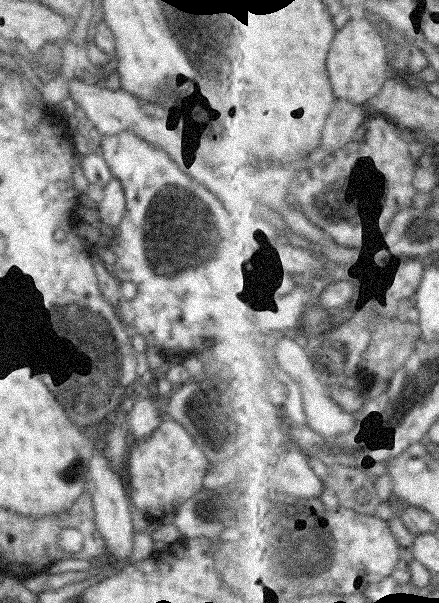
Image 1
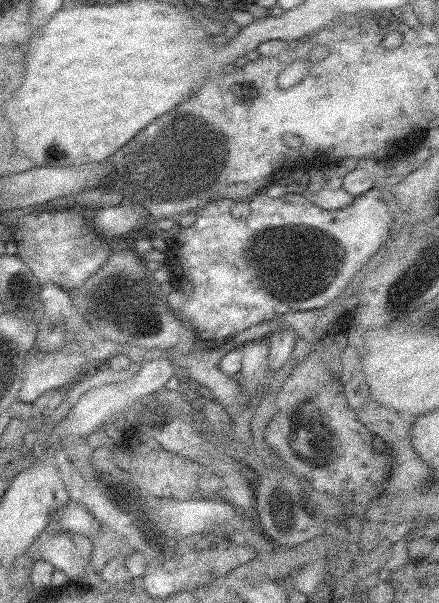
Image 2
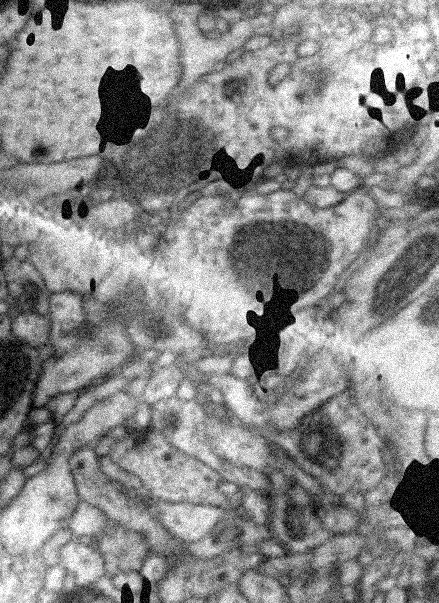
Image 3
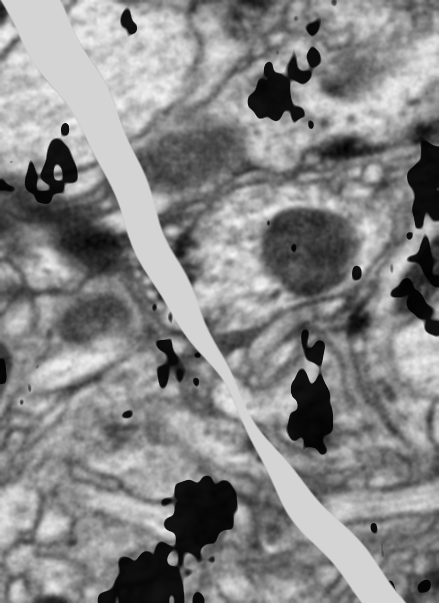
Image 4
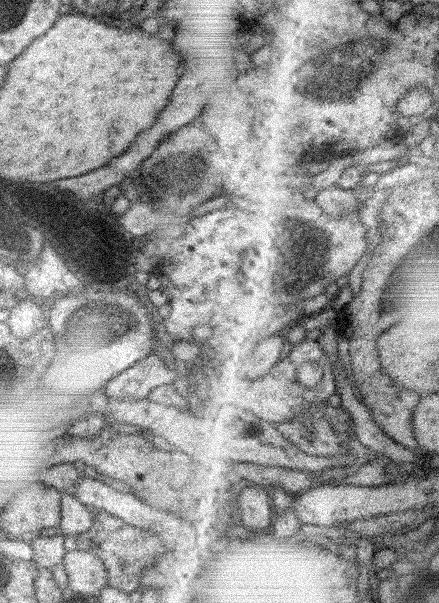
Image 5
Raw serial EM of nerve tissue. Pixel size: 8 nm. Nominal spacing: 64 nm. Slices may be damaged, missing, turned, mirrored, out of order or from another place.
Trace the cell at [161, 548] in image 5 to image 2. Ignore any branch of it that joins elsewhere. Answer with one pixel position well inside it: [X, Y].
[109, 546]

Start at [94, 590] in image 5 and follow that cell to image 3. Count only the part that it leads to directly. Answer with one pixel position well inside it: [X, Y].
[88, 567]

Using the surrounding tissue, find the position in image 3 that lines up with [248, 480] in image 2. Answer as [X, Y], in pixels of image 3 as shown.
[259, 485]

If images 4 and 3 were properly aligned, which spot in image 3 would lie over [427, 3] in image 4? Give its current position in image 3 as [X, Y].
[387, 15]

